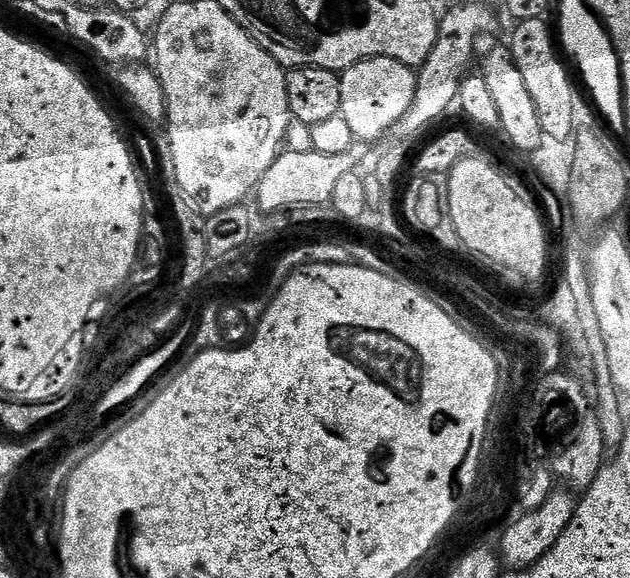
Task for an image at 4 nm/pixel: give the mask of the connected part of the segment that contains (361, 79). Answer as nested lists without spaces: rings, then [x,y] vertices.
[[[388,57],[365,59],[341,72],[340,113],[352,129],[355,140],[374,143],[389,136],[412,105],[420,79],[411,68]]]

